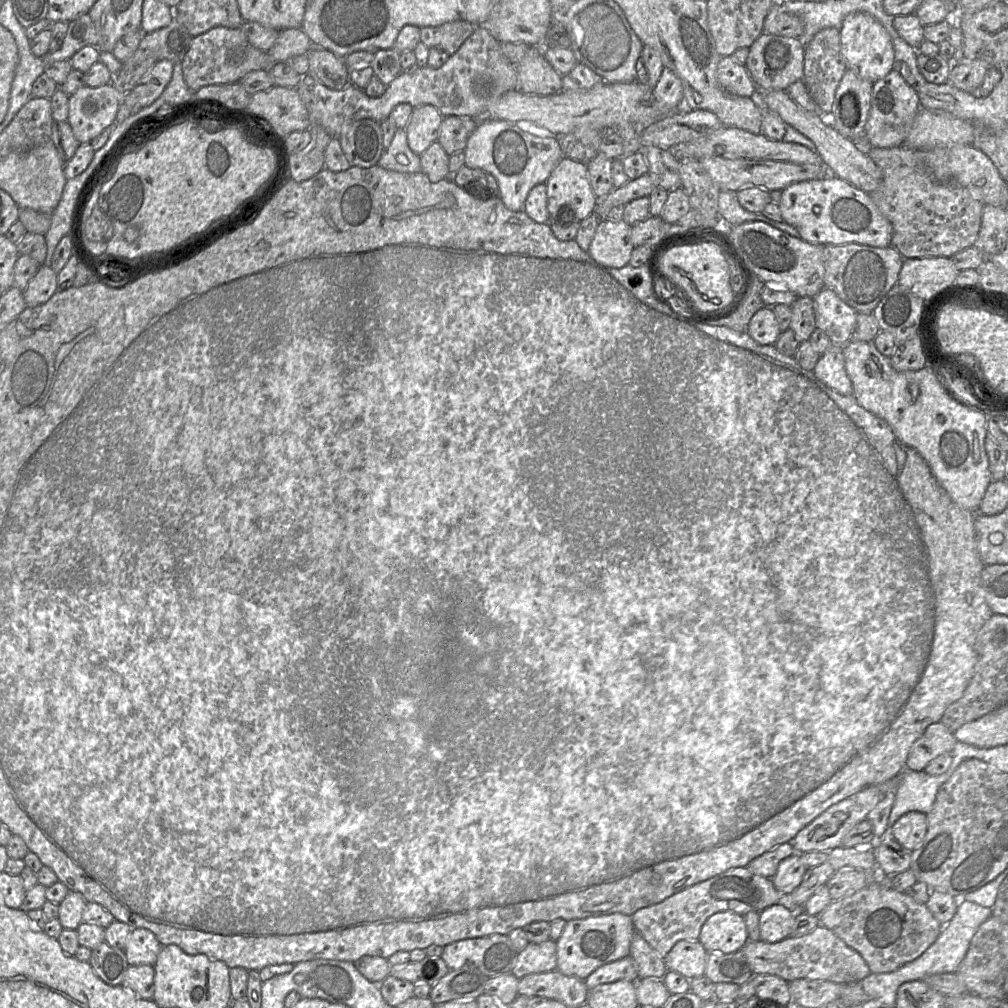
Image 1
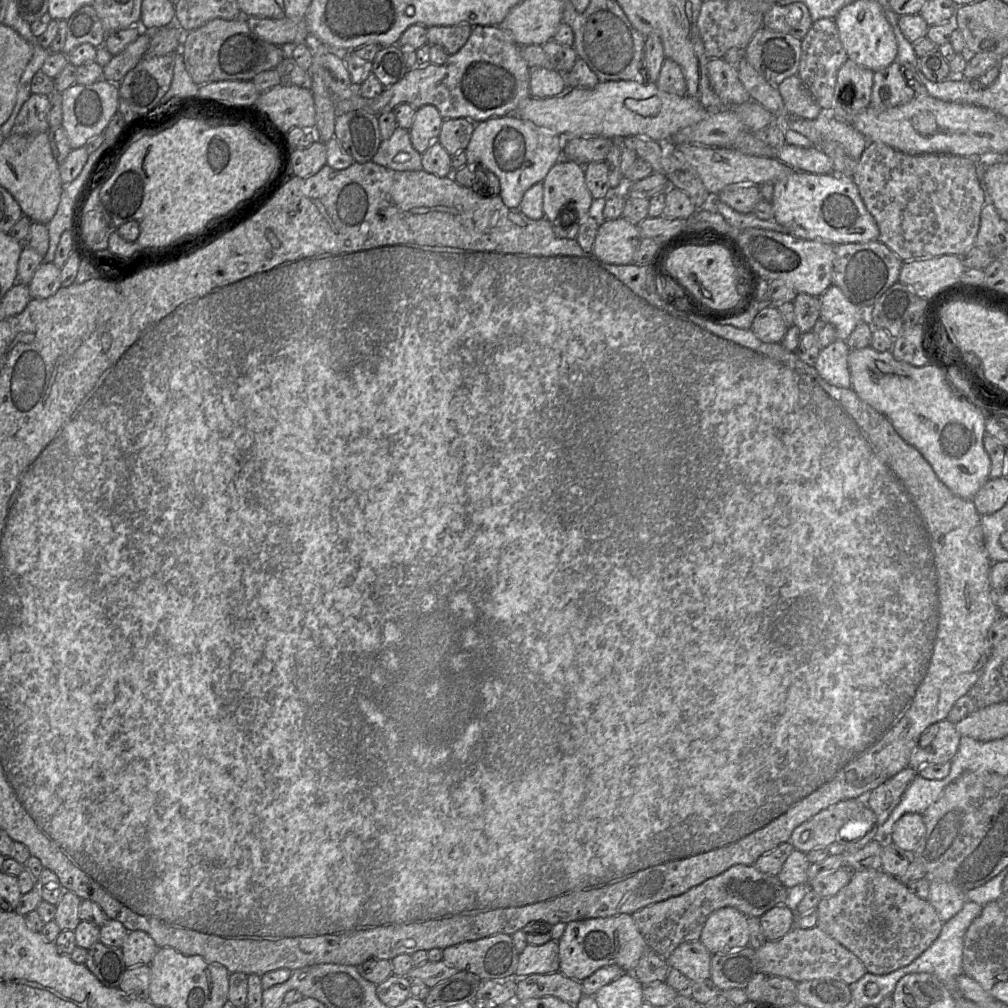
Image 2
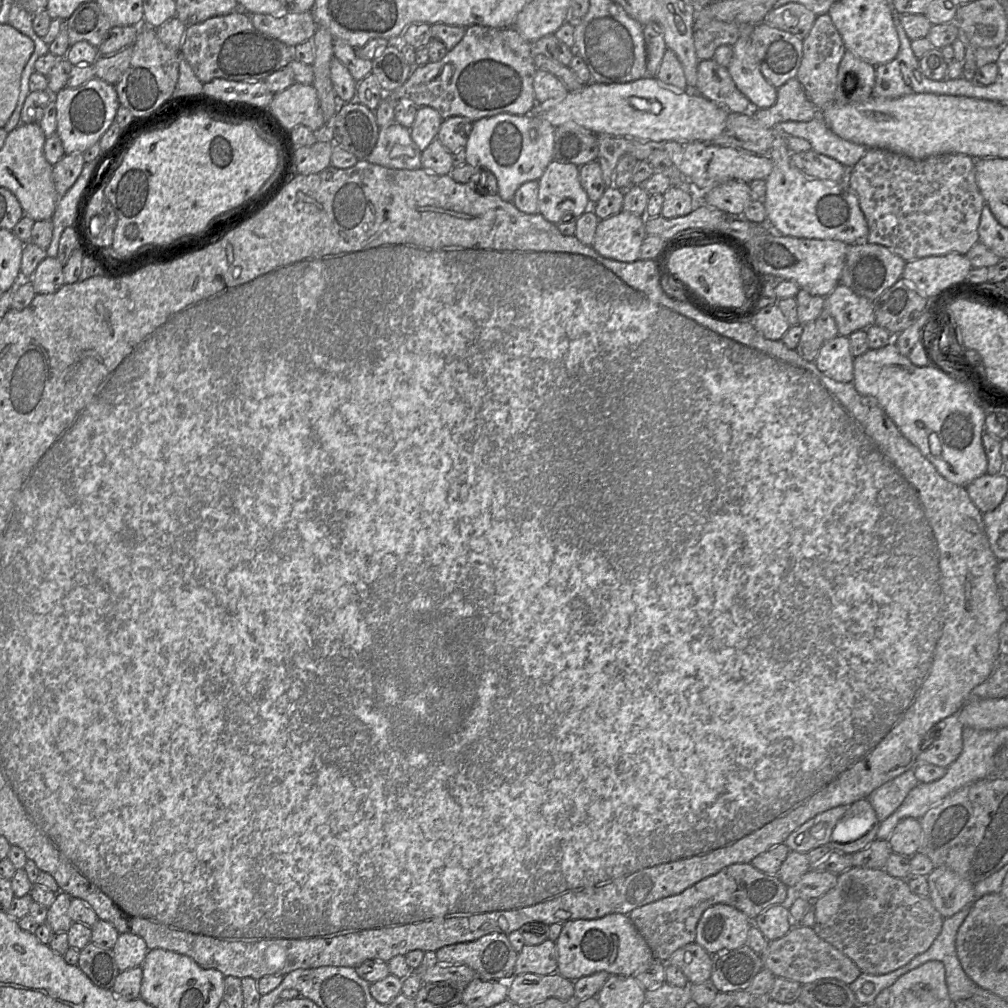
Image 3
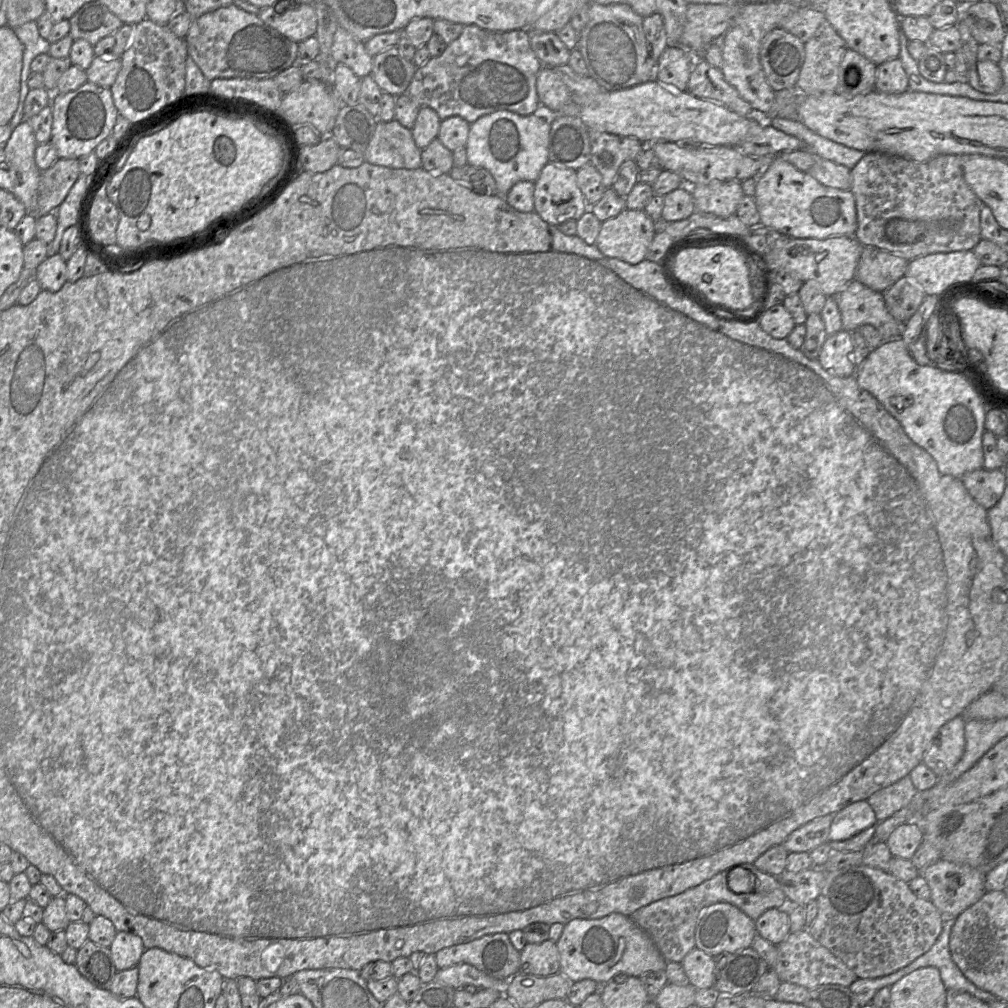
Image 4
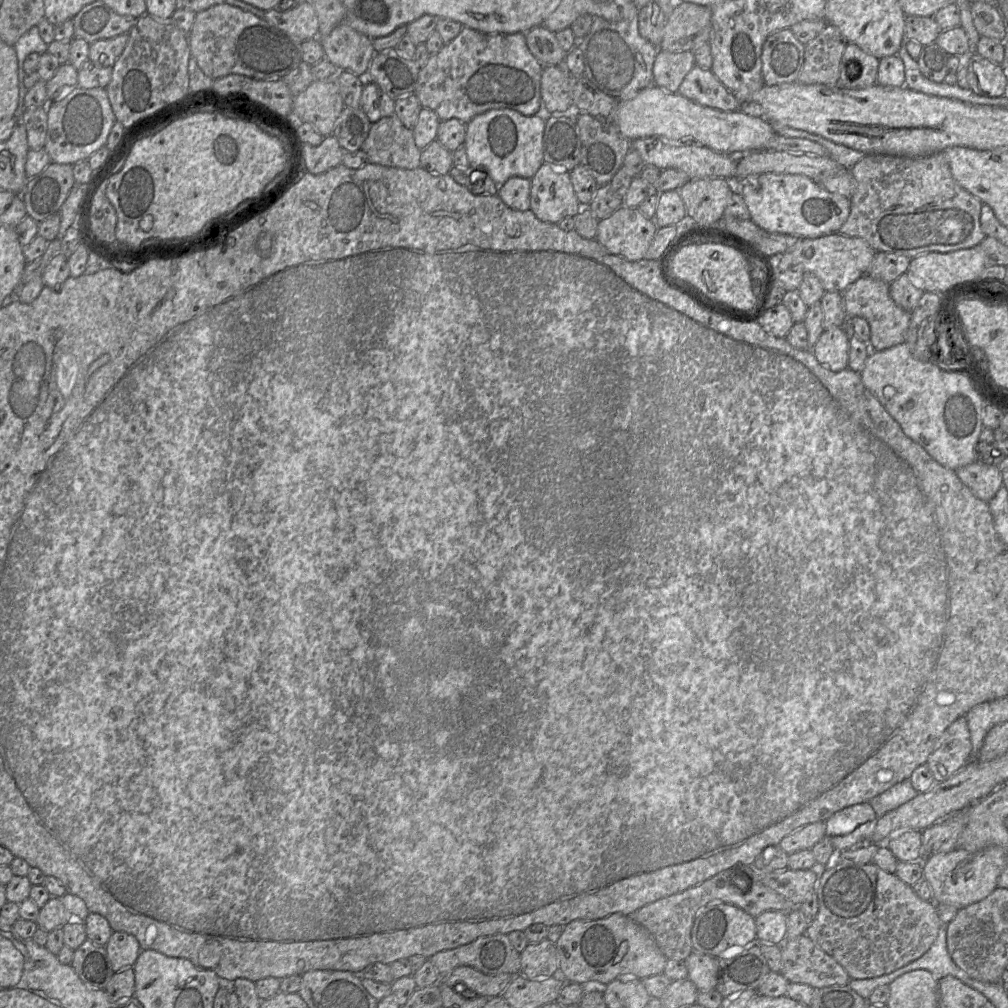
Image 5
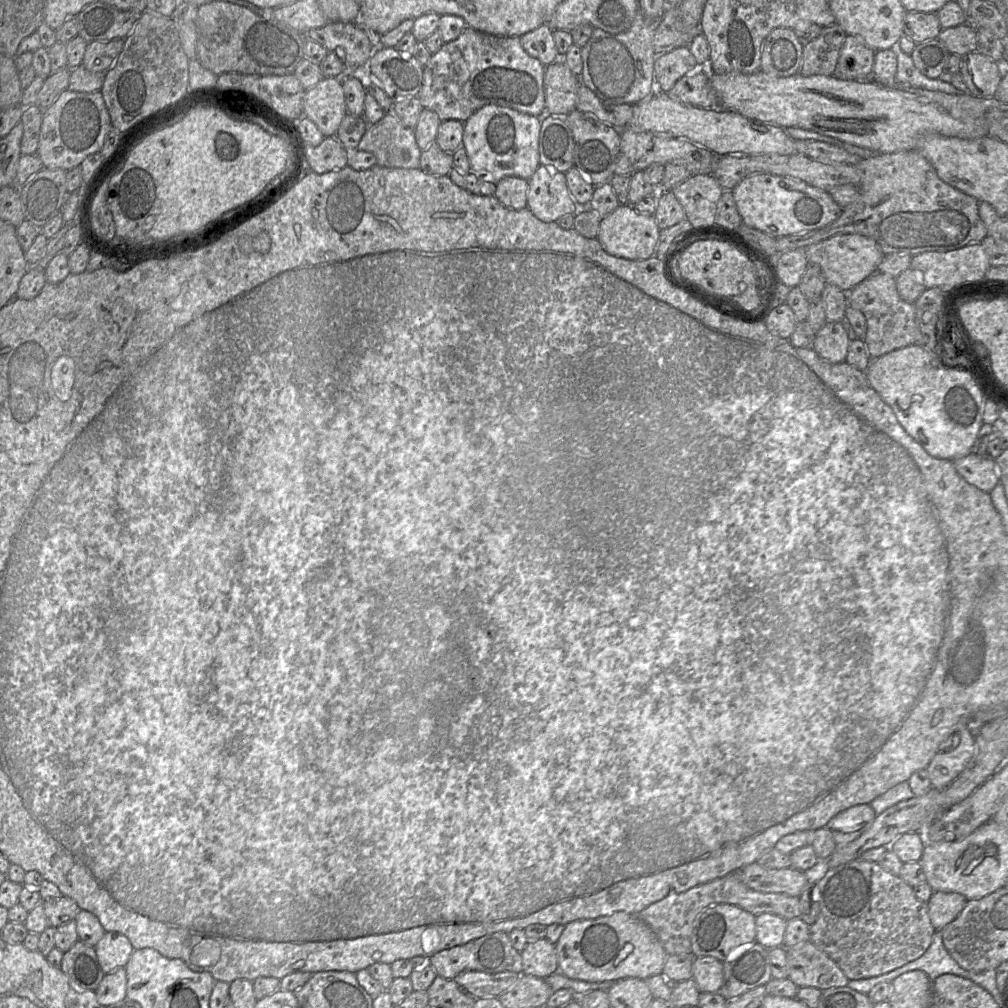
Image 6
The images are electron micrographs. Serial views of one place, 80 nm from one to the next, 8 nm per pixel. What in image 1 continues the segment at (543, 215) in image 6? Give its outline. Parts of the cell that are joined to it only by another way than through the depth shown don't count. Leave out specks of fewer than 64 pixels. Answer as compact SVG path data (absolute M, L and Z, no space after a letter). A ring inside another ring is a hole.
M563 157L545 184L547 186L547 208L550 213L550 225L559 222L559 209L562 207L571 207L575 212L575 222L578 223L589 215L595 214L598 198L591 188L586 163Z

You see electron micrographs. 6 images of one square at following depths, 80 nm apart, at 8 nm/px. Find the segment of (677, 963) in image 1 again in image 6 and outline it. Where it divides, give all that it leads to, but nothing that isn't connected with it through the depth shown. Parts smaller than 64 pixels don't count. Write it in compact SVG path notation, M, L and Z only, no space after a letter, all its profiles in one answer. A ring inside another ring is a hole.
M710 956L694 957L692 979L700 993L718 993L724 981L723 962Z

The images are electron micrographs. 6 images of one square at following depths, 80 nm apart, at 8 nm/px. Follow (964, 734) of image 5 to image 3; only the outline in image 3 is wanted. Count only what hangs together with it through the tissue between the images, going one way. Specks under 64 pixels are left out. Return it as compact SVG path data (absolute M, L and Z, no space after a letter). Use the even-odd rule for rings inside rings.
M957 714L937 723L924 737L917 764L949 767L962 752L963 728Z

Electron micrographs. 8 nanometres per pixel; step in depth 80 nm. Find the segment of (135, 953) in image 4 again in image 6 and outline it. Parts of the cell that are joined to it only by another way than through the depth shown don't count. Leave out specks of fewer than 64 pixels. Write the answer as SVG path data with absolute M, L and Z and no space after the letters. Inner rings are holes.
M106 932L95 945L99 964L105 974L124 968L134 950L129 939L117 932Z

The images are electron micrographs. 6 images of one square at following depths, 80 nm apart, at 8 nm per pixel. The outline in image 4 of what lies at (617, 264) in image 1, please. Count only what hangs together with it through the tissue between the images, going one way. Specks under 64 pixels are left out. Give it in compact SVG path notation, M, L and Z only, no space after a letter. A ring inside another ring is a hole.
M624 209L614 218L602 222L596 246L607 257L617 258L630 264L646 259L646 253L656 233L656 222L644 210Z

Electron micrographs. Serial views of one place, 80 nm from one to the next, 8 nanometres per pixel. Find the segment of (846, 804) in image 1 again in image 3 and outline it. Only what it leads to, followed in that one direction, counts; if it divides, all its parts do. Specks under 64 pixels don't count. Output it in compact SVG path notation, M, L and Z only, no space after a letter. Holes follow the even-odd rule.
M838 806L807 821L785 841L790 851L808 853L822 845L828 845L836 824L845 816L849 806Z

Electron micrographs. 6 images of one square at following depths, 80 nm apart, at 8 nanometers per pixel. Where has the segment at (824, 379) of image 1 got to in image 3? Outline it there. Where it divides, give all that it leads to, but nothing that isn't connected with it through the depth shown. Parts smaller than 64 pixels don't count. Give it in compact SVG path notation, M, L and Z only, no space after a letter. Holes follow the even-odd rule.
M837 335L825 341L814 363L819 371L839 382L853 382L853 359L849 338Z

